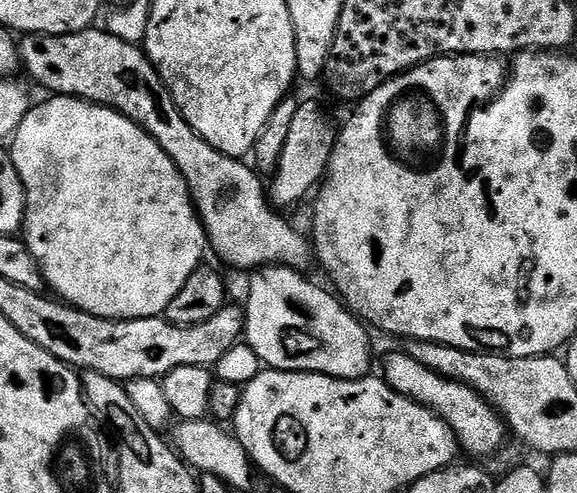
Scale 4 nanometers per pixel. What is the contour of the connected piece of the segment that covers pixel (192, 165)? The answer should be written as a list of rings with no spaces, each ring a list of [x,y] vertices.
[[[93,27],[61,37],[51,37],[49,33],[24,35],[18,46],[23,72],[45,85],[49,94],[79,97],[93,105],[117,109],[156,140],[158,147],[174,159],[182,179],[186,179],[211,252],[216,252],[226,264],[247,271],[269,265],[304,271],[308,264],[313,264],[314,250],[309,238],[305,234],[303,237],[286,218],[272,213],[276,211],[255,168],[218,152],[192,130],[139,44],[124,42],[103,28]]]

